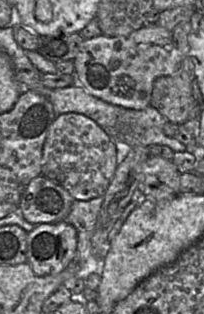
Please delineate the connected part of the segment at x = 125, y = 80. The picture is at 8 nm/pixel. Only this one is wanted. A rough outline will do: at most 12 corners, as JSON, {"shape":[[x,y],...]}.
{"shape":[[146,24],[85,39],[77,84],[126,109],[181,70],[173,32]]}

